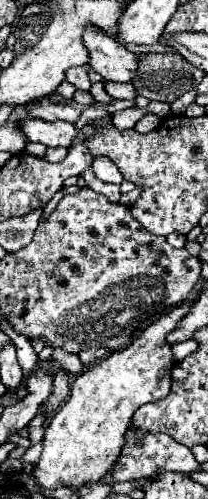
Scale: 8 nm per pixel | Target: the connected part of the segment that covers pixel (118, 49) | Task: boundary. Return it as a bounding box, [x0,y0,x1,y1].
[83,27,139,83]

